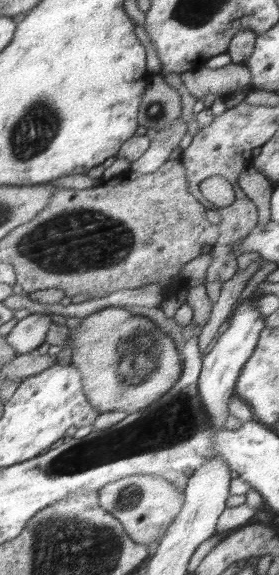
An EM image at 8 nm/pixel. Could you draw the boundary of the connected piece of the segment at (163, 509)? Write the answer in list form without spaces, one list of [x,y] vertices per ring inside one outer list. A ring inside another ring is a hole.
[[[150,475],[126,477],[122,481],[114,481],[106,485],[106,489],[100,491],[102,507],[110,511],[112,515],[116,515],[126,525],[126,533],[134,539],[134,543],[142,543],[146,547],[152,541],[162,543],[170,525],[182,513],[184,501],[186,497],[182,495],[182,491],[176,485],[172,485],[164,477],[150,477]]]

